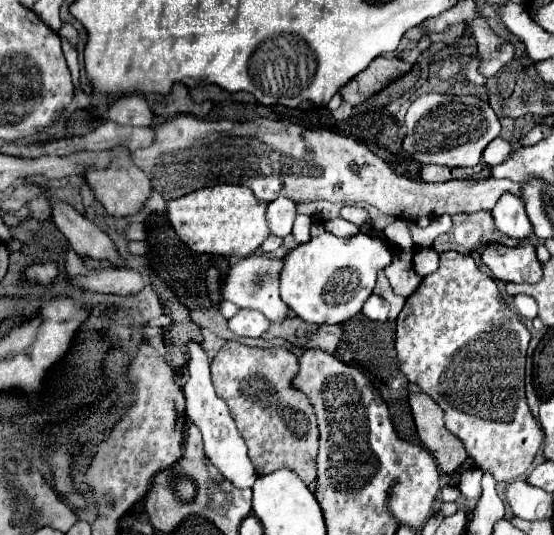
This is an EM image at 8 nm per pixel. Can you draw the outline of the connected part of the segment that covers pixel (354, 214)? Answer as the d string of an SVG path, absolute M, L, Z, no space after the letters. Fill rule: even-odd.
M345 205L343 211L341 211L341 217L351 221L351 223L355 223L355 225L359 225L359 227L369 225L367 223L367 213L361 207L355 207L355 205Z

